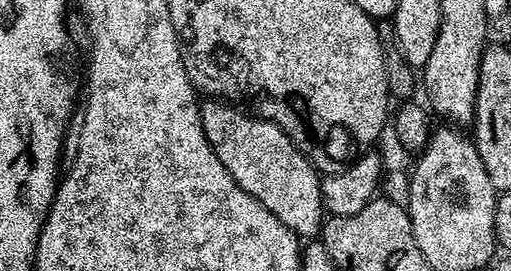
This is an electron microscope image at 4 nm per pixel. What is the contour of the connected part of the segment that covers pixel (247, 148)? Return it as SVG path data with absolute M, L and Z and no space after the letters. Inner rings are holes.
M225 100L203 101L200 109L208 144L212 144L220 164L228 168L232 180L236 180L248 196L260 200L260 204L264 204L264 208L268 208L272 216L276 216L276 220L285 224L299 239L317 239L324 221L322 178L312 163L295 148L294 141L276 123L251 116L245 109Z

